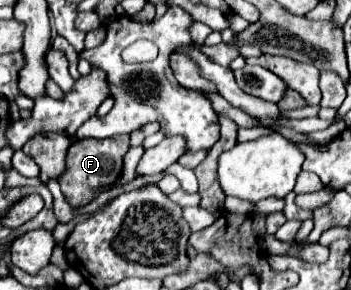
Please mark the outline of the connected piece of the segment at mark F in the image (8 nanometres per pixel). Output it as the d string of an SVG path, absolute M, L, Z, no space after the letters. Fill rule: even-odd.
M117 135L109 139L77 139L71 143L67 151L67 169L59 177L61 191L71 205L85 205L89 201L89 193L97 189L97 185L111 185L117 181L117 173L121 173L121 161L125 151L129 149L129 135Z

